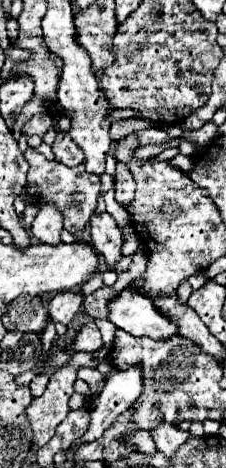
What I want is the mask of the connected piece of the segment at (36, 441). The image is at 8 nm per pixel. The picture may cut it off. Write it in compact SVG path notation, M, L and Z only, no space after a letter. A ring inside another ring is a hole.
M103 347L103 349L95 351L95 353L73 353L73 355L75 355L75 357L71 357L69 365L57 369L57 371L49 377L49 385L47 385L45 393L43 393L41 397L33 399L31 405L25 409L25 415L27 415L29 425L31 425L31 431L33 431L33 437L31 437L31 449L33 449L33 451L39 451L39 449L53 437L55 427L67 417L67 413L69 413L69 403L67 403L67 401L69 401L69 397L73 395L73 383L75 383L75 379L77 379L77 369L83 367L83 365L97 367L97 365L105 359L107 349Z

